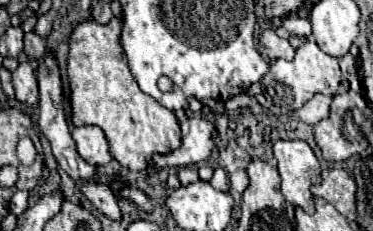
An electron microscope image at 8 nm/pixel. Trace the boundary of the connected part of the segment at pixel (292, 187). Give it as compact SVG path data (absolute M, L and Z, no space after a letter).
M279 140L273 144L273 154L279 162L281 194L291 206L313 214L311 186L319 182L321 164L315 152L303 140Z

